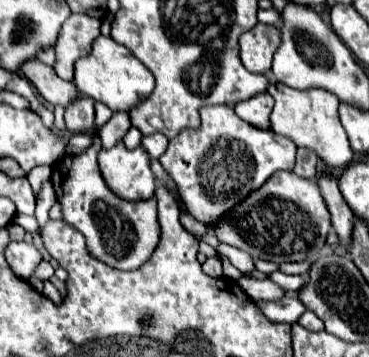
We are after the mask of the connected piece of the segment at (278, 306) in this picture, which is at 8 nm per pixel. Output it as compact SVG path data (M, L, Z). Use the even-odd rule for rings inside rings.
M281 297L277 301L257 301L259 311L269 319L269 321L283 321L283 323L295 323L299 315L305 311L305 305L299 299L289 299Z

